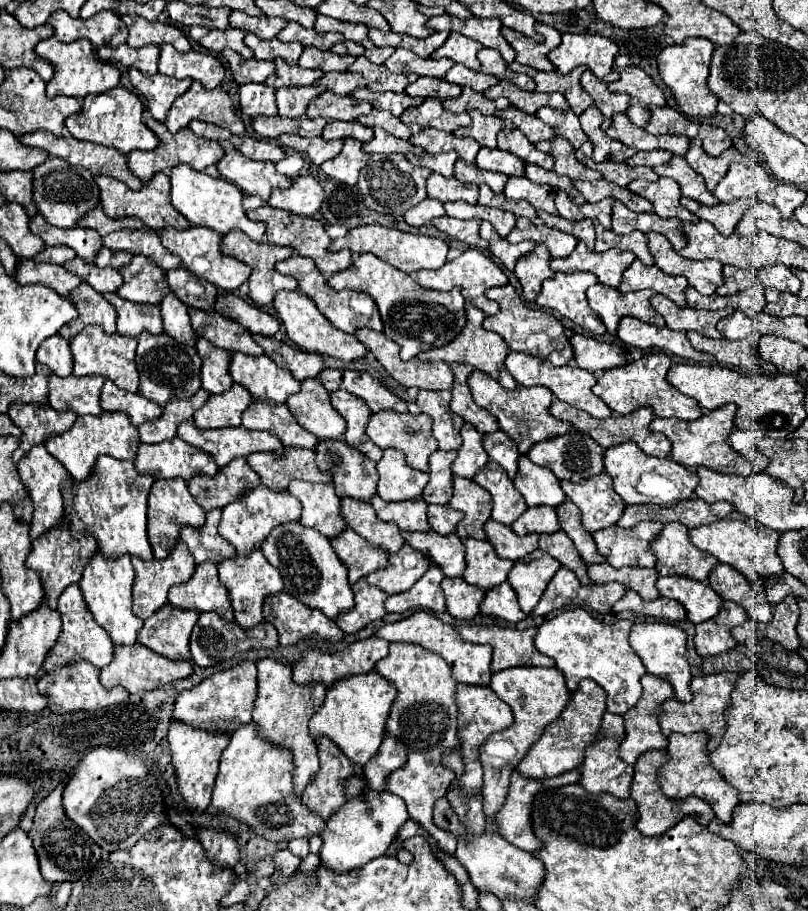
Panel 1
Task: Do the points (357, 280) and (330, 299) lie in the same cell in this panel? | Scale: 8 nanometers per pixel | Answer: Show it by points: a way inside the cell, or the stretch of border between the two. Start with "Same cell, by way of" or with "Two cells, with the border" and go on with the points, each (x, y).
Two cells, with the border (327, 278), (327, 284), (335, 290), (349, 289), (370, 294), (377, 303), (377, 308), (383, 321), (383, 332)

